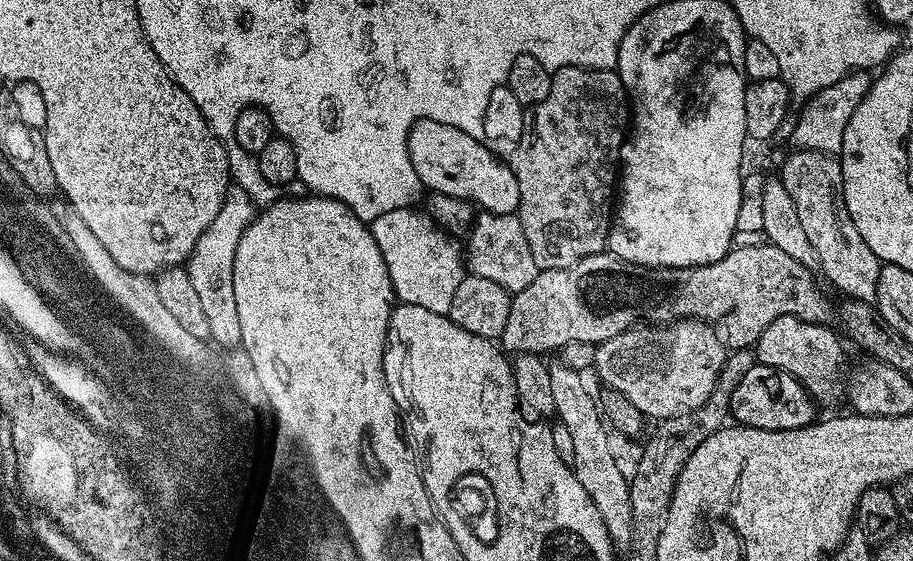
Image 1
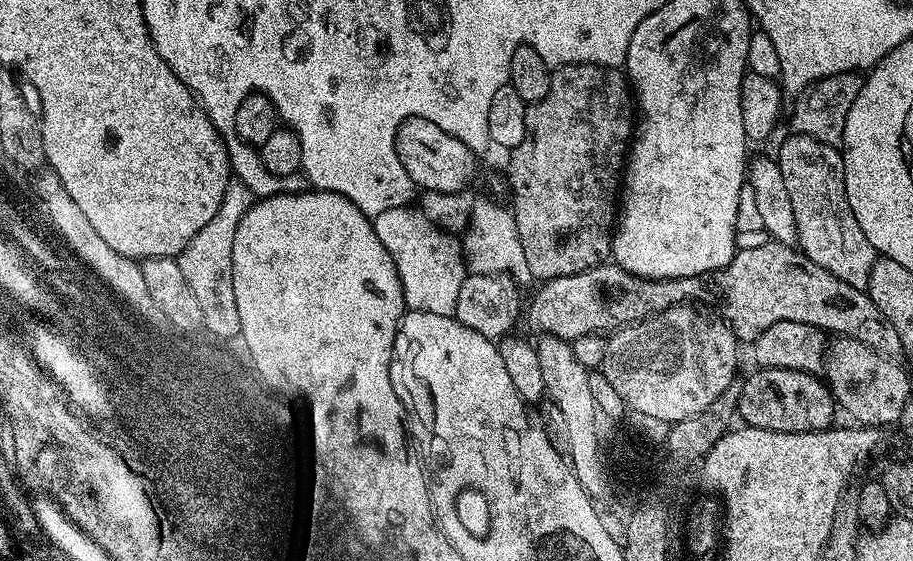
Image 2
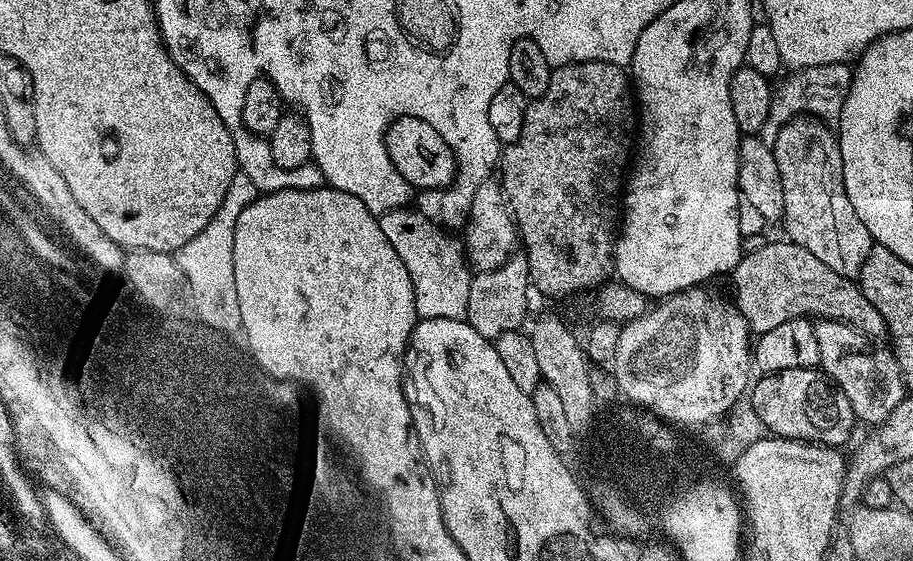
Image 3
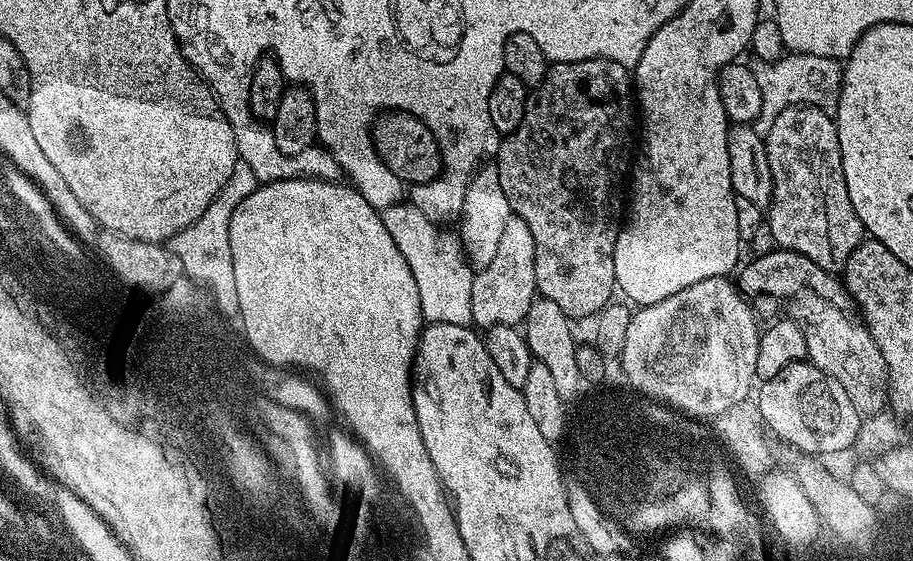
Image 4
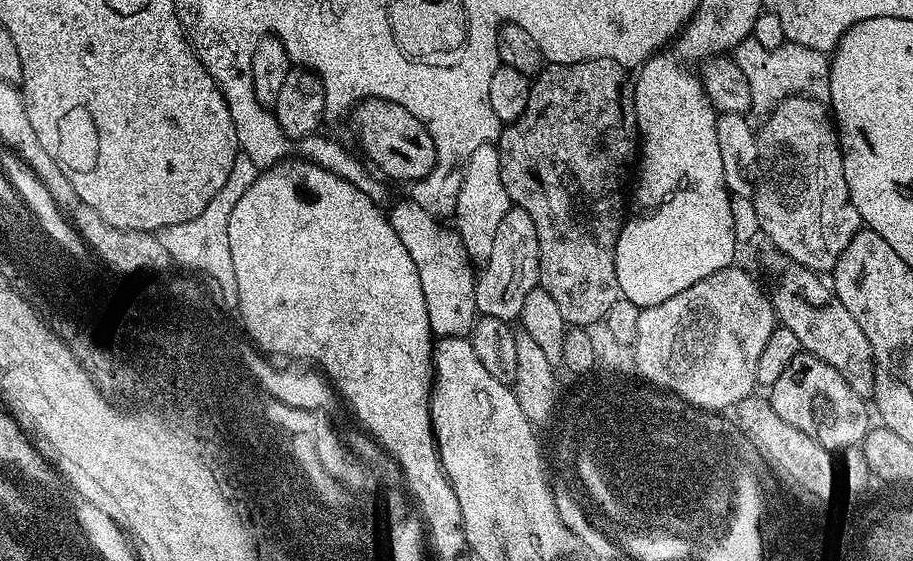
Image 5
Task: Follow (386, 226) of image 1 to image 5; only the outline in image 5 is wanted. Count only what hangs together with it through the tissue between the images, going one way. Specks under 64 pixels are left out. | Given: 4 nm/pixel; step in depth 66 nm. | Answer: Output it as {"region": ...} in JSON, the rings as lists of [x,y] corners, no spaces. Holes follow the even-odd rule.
{"region":[[[408,198],[403,199],[403,202],[398,203],[391,211],[389,210],[388,217],[391,228],[406,247],[407,253],[415,264],[415,269],[418,270],[433,335],[441,339],[454,336],[467,337],[478,316],[477,273],[455,229],[444,227],[443,223],[431,217],[421,206],[414,204]]]}

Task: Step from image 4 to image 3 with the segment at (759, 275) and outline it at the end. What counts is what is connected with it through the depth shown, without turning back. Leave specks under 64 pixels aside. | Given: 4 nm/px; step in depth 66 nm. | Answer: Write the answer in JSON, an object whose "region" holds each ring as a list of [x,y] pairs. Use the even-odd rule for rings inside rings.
{"region":[[[787,238],[764,244],[753,252],[745,251],[730,273],[736,291],[734,303],[753,333],[774,330],[782,322],[801,318],[837,320],[858,329],[869,341],[880,342],[888,336],[888,327],[878,309],[866,294],[862,294],[855,279],[834,274],[810,250],[792,243]]]}

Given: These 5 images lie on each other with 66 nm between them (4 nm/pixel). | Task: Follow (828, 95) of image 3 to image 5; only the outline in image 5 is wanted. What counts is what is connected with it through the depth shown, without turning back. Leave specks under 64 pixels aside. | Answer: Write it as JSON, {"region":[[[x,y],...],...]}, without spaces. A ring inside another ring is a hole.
{"region":[[[749,38],[742,41],[734,49],[734,59],[738,66],[742,68],[746,80],[750,84],[752,108],[755,111],[760,111],[759,115],[761,117],[768,116],[788,96],[809,96],[815,100],[827,101],[830,94],[829,57],[818,50],[810,50],[810,46],[785,42],[776,48],[767,48],[766,46],[762,46],[762,42]]]}

